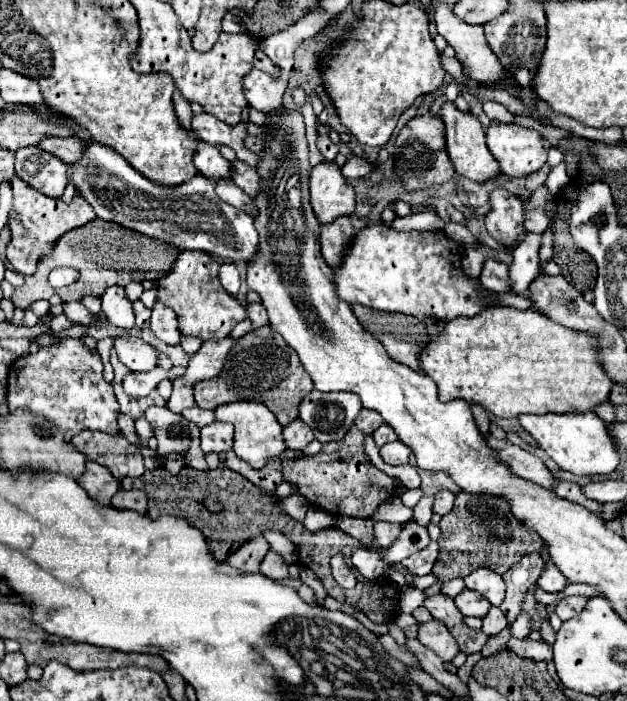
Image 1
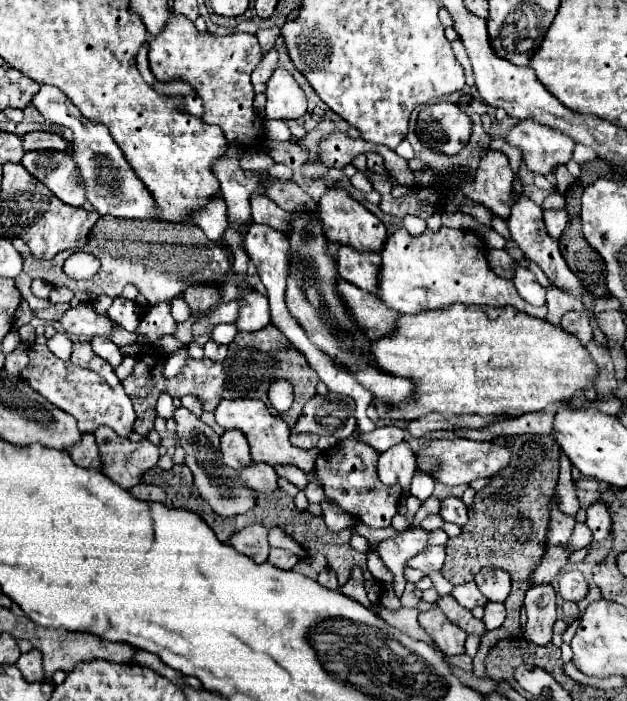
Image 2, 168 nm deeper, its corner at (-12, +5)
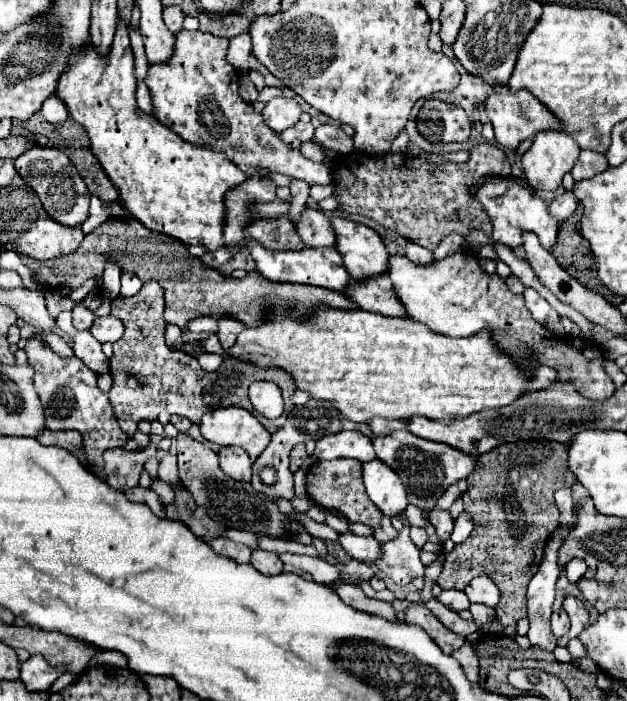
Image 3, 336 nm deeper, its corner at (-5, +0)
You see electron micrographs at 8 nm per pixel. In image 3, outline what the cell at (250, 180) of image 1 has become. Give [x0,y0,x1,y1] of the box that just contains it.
[297,208,335,248]

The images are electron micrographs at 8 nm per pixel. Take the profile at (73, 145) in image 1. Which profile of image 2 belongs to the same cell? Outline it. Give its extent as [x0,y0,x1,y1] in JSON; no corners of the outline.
[22,131,70,151]

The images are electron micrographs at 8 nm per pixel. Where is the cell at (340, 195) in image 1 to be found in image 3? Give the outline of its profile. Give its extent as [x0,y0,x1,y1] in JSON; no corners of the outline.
[331,218,391,278]

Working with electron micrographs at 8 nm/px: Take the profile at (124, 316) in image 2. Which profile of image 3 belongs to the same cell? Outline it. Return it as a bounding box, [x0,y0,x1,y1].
[91,316,123,344]

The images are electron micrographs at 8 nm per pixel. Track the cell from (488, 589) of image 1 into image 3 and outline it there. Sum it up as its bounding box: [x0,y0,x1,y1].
[465,576,499,606]

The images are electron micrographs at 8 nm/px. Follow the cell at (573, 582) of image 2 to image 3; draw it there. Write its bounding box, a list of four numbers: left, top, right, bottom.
[559,596,589,646]

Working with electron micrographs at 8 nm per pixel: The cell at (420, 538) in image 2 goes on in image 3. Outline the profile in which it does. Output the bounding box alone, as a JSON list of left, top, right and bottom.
[337,532,381,562]

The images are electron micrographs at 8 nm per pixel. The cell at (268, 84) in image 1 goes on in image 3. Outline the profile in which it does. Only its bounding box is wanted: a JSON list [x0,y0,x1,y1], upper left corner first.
[263,96,301,134]

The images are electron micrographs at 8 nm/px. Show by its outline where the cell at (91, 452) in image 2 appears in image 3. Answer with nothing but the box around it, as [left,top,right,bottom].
[37,430,85,464]

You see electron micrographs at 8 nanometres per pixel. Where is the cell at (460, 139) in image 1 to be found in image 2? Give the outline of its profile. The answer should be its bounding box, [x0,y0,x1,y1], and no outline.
[462,149,514,219]

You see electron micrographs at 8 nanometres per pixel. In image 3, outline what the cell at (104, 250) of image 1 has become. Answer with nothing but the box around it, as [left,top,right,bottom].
[47,218,355,332]

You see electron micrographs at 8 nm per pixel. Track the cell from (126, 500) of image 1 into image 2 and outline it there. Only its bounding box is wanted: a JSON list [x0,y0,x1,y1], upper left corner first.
[130,483,166,501]

